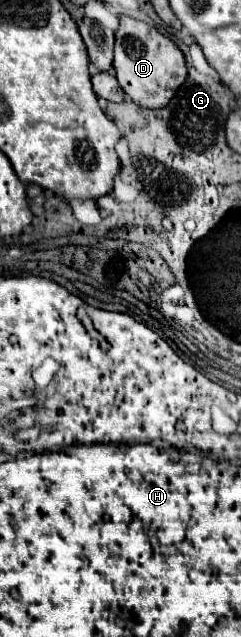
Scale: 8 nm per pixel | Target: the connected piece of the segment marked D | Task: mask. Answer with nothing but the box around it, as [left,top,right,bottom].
[115,16,187,108]

